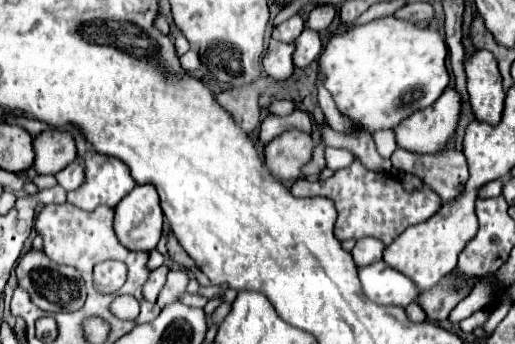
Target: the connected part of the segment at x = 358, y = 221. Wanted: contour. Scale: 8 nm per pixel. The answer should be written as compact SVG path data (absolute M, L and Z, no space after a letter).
M354 158L354 162L350 166L336 170L334 176L328 180L308 182L304 178L298 178L292 186L292 194L296 198L324 196L324 198L332 200L338 210L338 220L334 226L334 234L338 240L348 240L348 238L360 240L360 238L372 236L372 238L378 238L380 242L384 242L386 246L394 238L398 238L408 226L428 220L442 206L442 200L430 188L424 186L420 192L406 192L402 188L402 184L398 182L398 178L394 178L392 174L386 176L386 174L368 170L362 166L362 162L358 158Z

